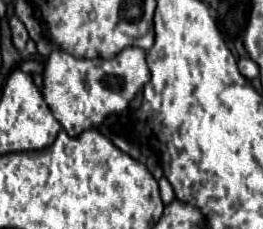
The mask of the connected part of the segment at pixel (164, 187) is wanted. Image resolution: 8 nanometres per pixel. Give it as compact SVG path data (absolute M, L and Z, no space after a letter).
M164 176L160 180L158 180L158 184L160 189L161 199L165 205L168 205L175 198L172 186Z

